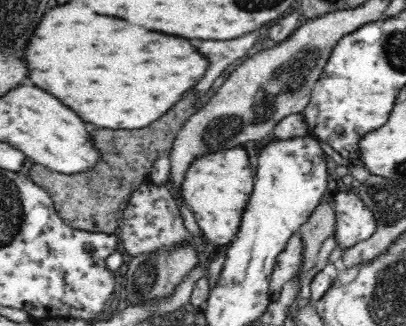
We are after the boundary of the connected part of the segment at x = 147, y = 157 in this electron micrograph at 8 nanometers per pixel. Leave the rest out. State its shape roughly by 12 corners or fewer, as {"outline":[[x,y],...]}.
{"outline":[[186,92],[142,130],[90,128],[78,174],[28,177],[66,225],[118,234],[126,204],[196,112]]}

